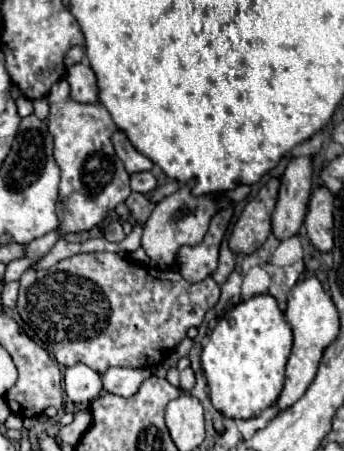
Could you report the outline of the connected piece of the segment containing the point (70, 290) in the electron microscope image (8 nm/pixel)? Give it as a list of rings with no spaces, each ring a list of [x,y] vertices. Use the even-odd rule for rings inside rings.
[[[111,252],[75,254],[61,260],[49,270],[27,270],[21,276],[19,284],[21,288],[17,312],[35,330],[49,354],[53,354],[61,366],[75,366],[83,362],[99,374],[105,374],[111,366],[157,366],[187,336],[187,330],[191,326],[201,326],[207,310],[219,302],[221,294],[217,282],[211,276],[197,284],[191,284],[179,274],[179,270],[135,266],[127,258]]]

